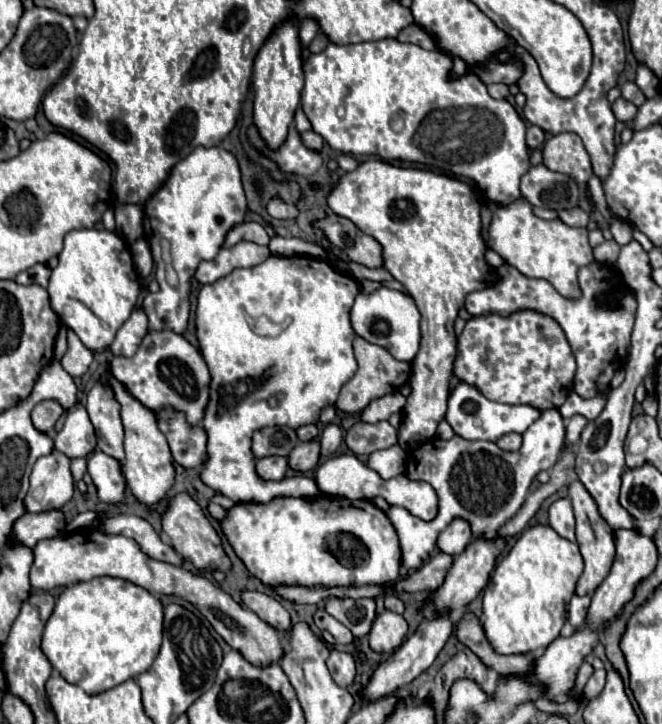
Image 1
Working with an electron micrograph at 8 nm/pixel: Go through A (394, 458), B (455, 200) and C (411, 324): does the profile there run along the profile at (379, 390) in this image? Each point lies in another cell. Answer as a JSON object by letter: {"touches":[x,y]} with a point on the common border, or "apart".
{"A":"apart","B":{"touches":[410,373]},"C":{"touches":[384,348]}}

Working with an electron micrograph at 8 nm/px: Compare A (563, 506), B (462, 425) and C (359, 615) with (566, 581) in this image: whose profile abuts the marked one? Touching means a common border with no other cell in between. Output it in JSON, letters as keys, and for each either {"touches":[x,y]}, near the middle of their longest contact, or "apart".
{"A":{"touches":[560,534]},"B":"apart","C":"apart"}

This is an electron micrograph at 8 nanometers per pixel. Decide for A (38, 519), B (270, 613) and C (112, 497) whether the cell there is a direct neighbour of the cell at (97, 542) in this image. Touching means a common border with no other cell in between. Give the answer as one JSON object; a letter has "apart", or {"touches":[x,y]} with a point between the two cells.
{"A":{"touches":[48,537]},"B":{"touches":[262,619]},"C":"apart"}

